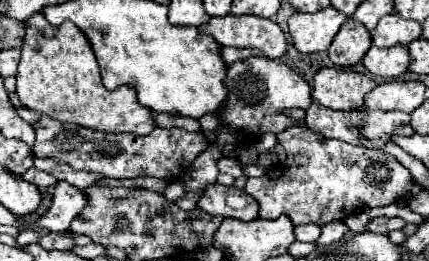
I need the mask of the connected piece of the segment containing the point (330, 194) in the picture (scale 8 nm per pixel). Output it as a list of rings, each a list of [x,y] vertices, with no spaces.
[[[287,109],[281,113],[296,121],[278,134],[278,144],[286,150],[284,166],[278,164],[260,178],[248,178],[244,186],[258,202],[260,218],[274,220],[278,214],[286,214],[294,226],[310,222],[326,226],[328,222],[344,220],[350,216],[348,212],[354,210],[394,204],[402,194],[412,190],[410,172],[394,156],[382,150],[338,142],[334,138],[322,138],[322,134],[306,126],[306,113],[302,109]]]

